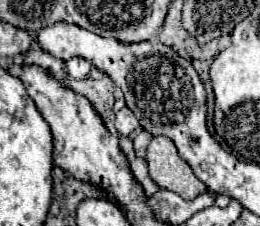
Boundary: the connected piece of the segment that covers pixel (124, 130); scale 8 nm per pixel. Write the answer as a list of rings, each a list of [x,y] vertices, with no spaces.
[[[123,108],[123,110],[117,112],[115,128],[119,130],[119,134],[123,134],[123,136],[131,136],[131,134],[139,128],[139,120],[135,118],[135,114],[133,114],[129,108]]]

